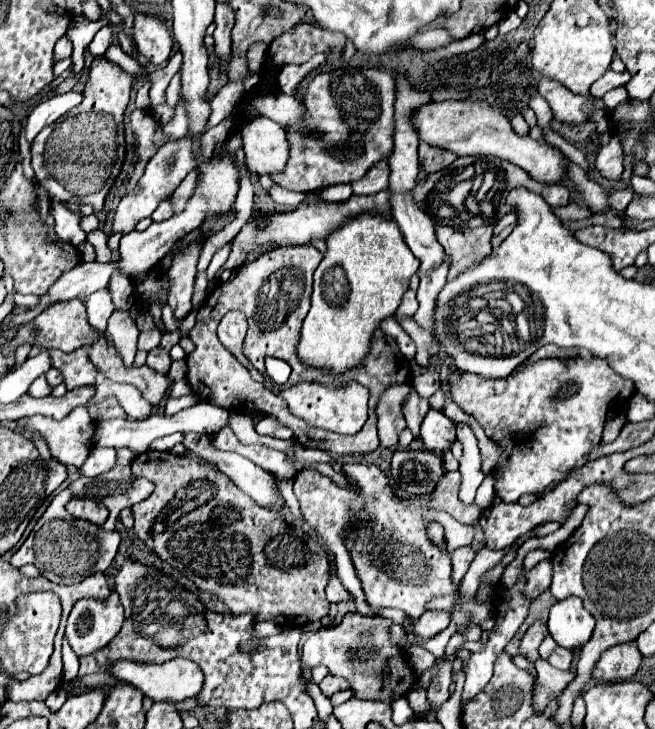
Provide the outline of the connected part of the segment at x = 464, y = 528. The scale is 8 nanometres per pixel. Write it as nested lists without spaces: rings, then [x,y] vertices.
[[[424,509],[422,512],[426,520],[435,520],[444,526],[449,551],[471,544],[471,535],[474,535],[472,525],[460,524],[445,512],[437,512],[433,509]]]

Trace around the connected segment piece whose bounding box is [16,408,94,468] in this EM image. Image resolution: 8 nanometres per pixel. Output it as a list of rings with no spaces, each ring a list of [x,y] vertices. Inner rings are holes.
[[[74,408],[66,418],[62,418],[62,420],[50,420],[50,418],[46,418],[46,416],[30,416],[30,418],[20,418],[20,420],[16,420],[16,424],[18,424],[18,428],[22,430],[22,432],[38,432],[44,440],[46,440],[46,444],[48,444],[48,448],[50,448],[50,454],[56,458],[56,460],[60,460],[62,464],[72,464],[72,466],[76,466],[76,468],[80,468],[84,462],[86,462],[86,458],[88,458],[88,438],[92,436],[92,432],[94,432],[94,422],[92,422],[92,418],[88,416],[88,410],[86,408]]]

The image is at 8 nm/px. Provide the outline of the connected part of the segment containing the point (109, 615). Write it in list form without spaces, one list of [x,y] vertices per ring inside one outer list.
[[[112,592],[106,600],[84,598],[74,604],[68,624],[66,638],[76,656],[88,656],[102,650],[122,628],[124,608],[118,600],[118,592]]]

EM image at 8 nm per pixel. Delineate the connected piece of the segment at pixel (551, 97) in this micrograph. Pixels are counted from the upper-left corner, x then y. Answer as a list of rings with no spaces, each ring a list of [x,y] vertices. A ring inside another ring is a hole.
[[[542,78],[538,84],[538,92],[548,100],[554,120],[562,124],[582,124],[590,120],[590,112],[594,108],[594,96],[576,96],[556,80]]]

